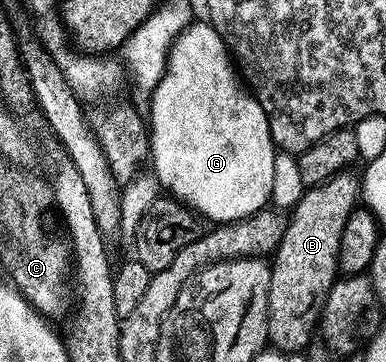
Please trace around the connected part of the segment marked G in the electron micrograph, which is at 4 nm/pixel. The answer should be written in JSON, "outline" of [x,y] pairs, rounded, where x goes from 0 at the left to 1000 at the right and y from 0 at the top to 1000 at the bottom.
{"outline":[[[497,58],[453,102],[425,204],[386,279],[389,298],[386,448],[435,539],[490,564],[508,594],[549,602],[557,619],[642,602],[699,561],[718,406],[702,384],[697,331],[640,246],[588,124],[534,58]]]}

